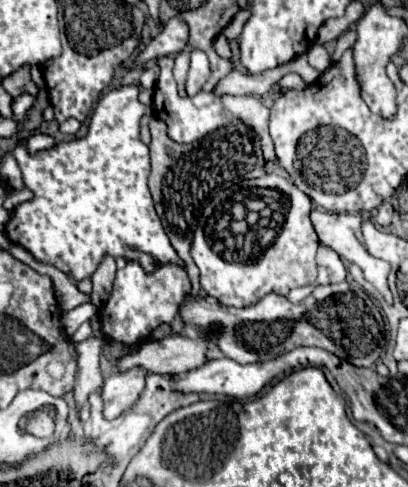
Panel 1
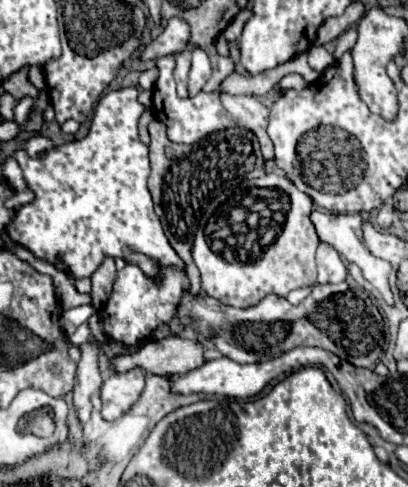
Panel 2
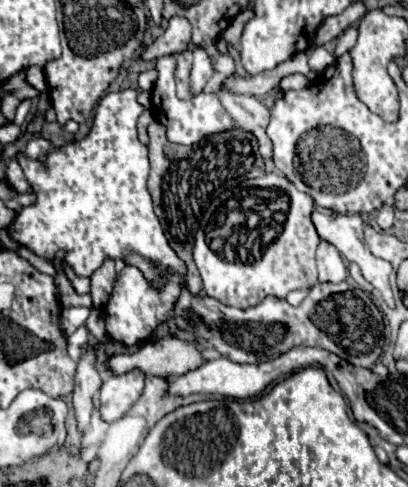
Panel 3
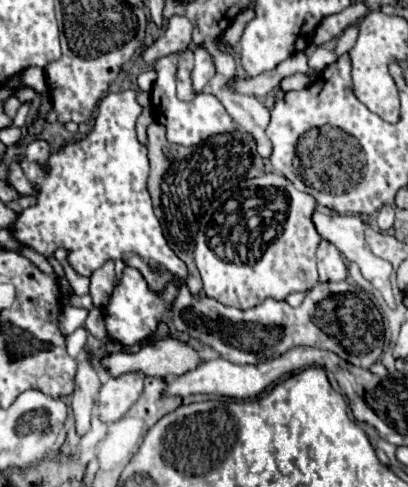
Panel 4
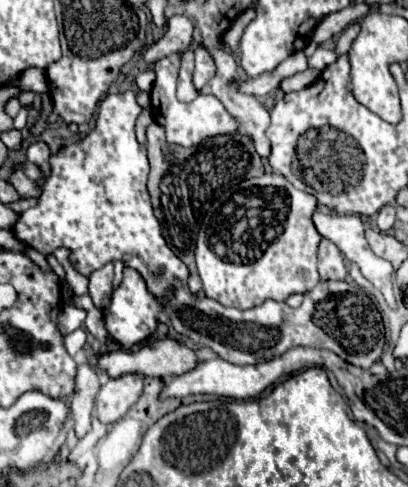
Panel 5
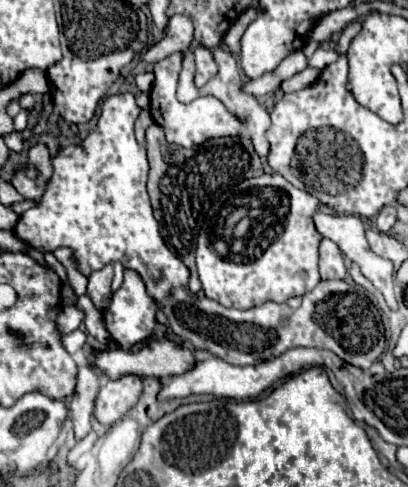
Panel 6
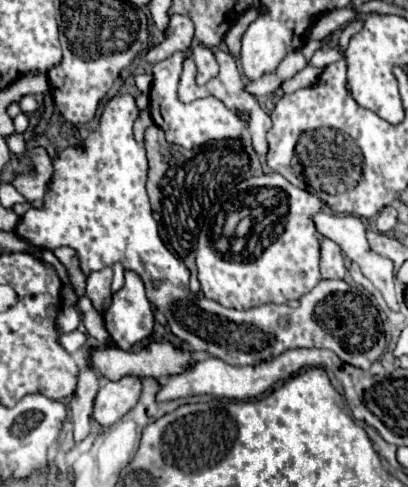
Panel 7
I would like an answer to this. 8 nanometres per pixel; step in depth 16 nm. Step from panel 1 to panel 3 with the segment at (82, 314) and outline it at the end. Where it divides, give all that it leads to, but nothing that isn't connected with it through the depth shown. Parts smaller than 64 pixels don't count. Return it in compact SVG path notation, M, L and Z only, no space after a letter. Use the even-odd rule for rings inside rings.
M64 308L60 314L60 330L68 336L72 334L78 326L82 326L88 318L90 310L88 308Z

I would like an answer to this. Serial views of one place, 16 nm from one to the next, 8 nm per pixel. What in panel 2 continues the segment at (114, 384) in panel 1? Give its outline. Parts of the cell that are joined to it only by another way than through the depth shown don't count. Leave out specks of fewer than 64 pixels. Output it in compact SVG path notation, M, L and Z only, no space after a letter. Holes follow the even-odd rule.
M134 368L132 372L124 374L112 374L100 390L102 400L102 418L104 420L116 420L124 412L132 408L132 404L140 398L140 392L144 390L144 376L146 372L140 372L140 368Z

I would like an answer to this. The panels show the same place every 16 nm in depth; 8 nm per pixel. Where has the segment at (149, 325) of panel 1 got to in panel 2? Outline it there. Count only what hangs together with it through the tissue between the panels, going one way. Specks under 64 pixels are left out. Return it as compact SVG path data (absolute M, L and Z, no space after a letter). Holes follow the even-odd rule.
M126 264L126 268L118 272L110 300L102 310L106 334L126 346L138 344L140 340L148 338L162 322L170 322L174 318L176 304L180 302L184 290L188 290L188 278L184 272L164 268L158 274L158 280L154 280L146 278L144 272L140 272L140 268L136 268L134 264Z

